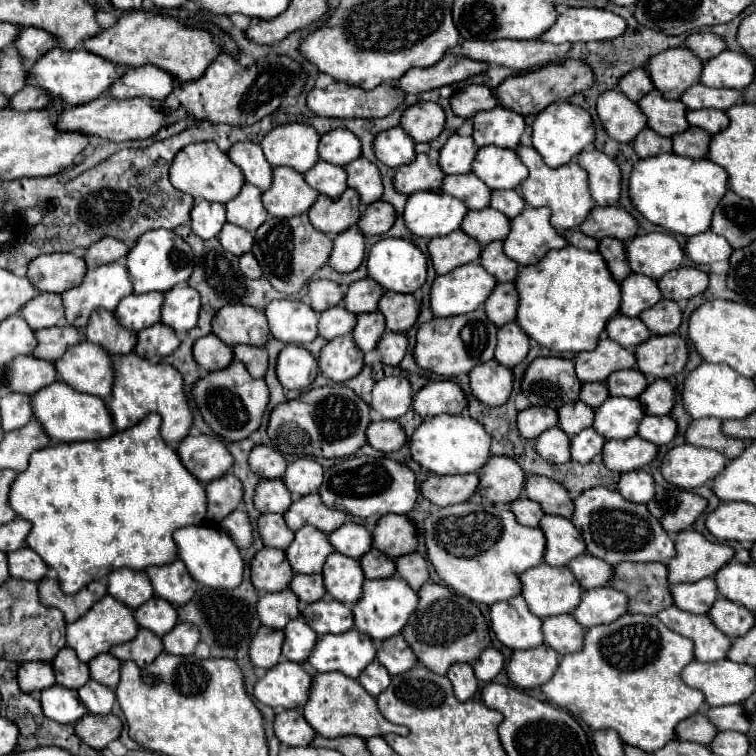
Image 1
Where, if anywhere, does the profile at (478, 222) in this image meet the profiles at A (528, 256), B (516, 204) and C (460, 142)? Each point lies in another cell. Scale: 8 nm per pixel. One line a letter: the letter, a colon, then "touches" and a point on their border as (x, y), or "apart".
A: touches (510, 229)
B: touches (500, 211)
C: apart

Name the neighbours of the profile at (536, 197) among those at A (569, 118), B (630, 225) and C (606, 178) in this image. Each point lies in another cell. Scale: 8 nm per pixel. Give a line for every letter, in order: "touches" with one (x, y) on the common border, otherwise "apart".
A: touches (546, 162)
B: touches (588, 216)
C: touches (587, 180)

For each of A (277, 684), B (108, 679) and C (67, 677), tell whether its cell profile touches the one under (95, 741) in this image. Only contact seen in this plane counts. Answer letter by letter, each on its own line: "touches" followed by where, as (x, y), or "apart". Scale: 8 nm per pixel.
A: apart
B: apart
C: apart

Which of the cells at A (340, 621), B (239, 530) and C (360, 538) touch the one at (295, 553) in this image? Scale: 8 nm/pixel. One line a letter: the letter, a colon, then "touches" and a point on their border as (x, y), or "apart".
A: apart
B: apart
C: touches (330, 542)

